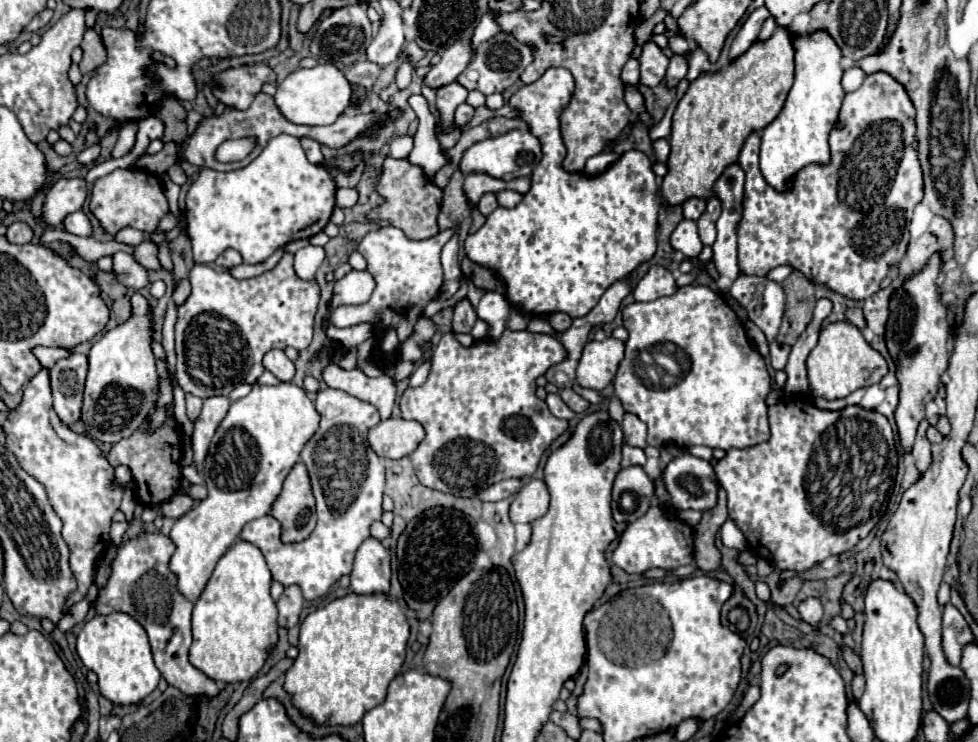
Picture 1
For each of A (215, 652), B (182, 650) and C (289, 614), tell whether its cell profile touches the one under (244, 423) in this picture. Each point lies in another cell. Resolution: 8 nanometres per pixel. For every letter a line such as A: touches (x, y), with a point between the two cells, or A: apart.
A: touches (213, 570)
B: touches (175, 572)
C: apart

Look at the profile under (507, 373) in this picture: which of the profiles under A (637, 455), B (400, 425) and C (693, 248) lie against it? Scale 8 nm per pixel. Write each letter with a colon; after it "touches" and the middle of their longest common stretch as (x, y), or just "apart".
A: apart
B: touches (421, 426)
C: apart

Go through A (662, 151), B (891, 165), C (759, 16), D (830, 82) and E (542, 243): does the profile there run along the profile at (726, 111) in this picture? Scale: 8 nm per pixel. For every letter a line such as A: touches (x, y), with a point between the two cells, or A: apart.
A: touches (669, 151)
B: touches (744, 142)
C: touches (743, 53)
D: touches (792, 81)
E: touches (658, 191)

